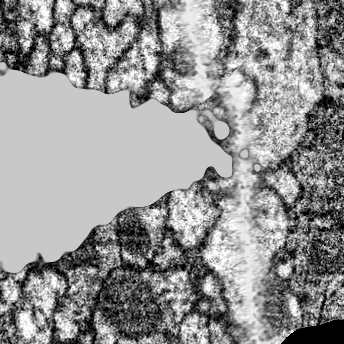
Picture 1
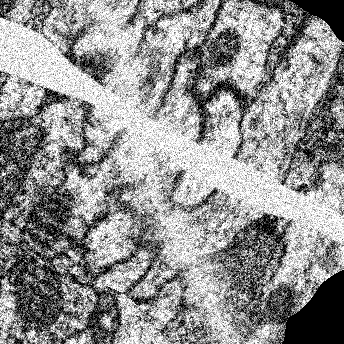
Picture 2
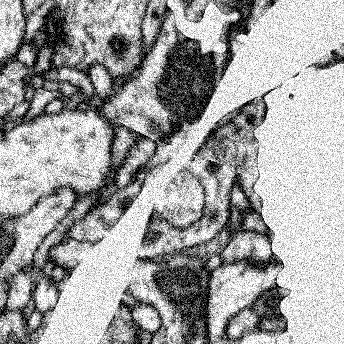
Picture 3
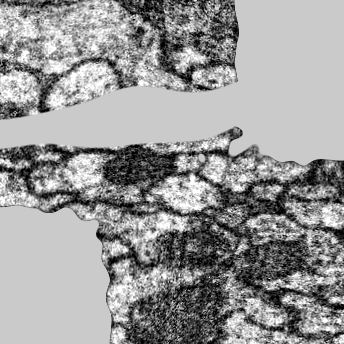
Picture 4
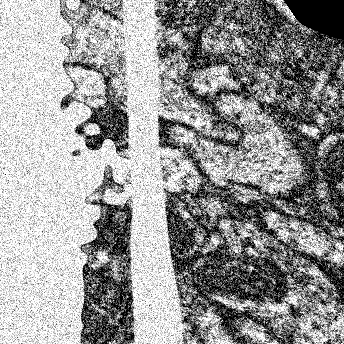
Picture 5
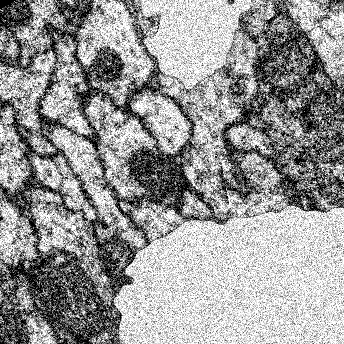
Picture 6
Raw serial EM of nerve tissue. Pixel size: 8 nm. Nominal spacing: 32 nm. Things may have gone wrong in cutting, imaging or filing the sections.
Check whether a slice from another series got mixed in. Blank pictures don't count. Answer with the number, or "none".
3

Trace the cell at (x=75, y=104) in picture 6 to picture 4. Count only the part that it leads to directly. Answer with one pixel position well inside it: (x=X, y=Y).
(x=13, y=194)

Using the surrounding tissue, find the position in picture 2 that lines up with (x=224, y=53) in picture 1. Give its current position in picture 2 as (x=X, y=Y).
(x=256, y=93)

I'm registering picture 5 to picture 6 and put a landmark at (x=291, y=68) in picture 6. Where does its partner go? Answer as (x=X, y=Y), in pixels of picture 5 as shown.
(x=207, y=1)

